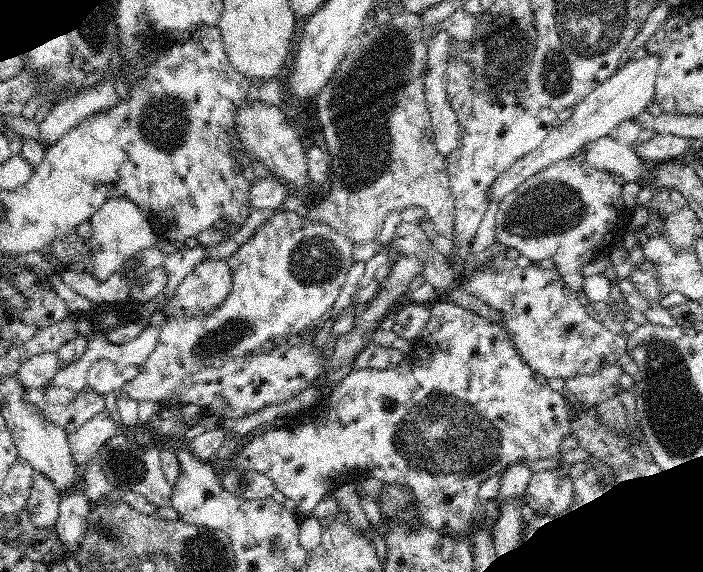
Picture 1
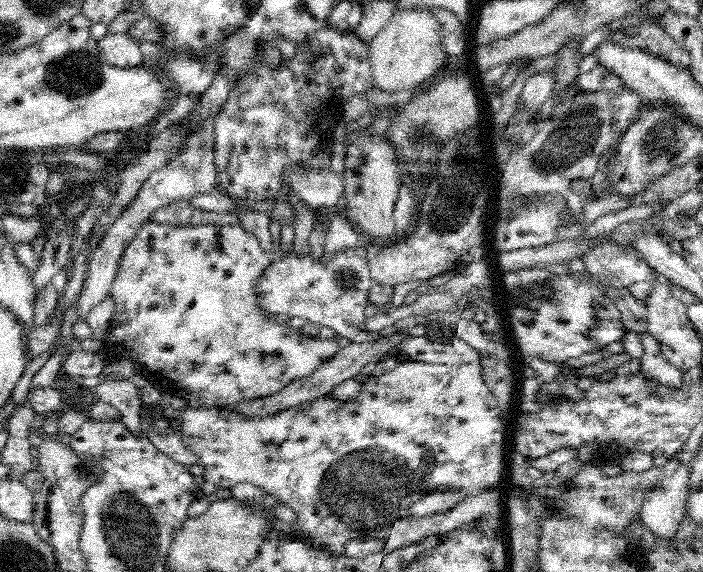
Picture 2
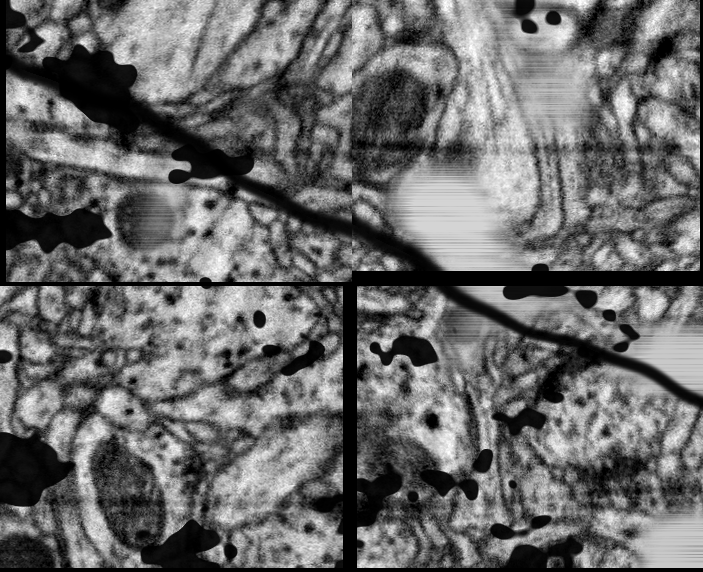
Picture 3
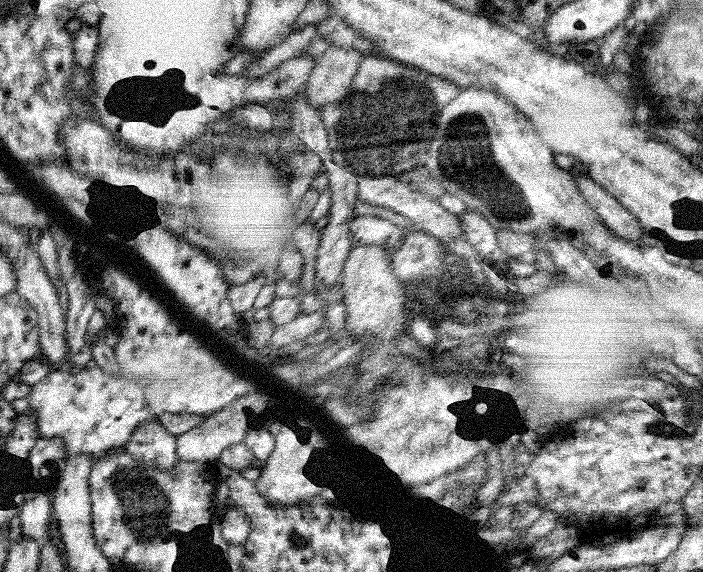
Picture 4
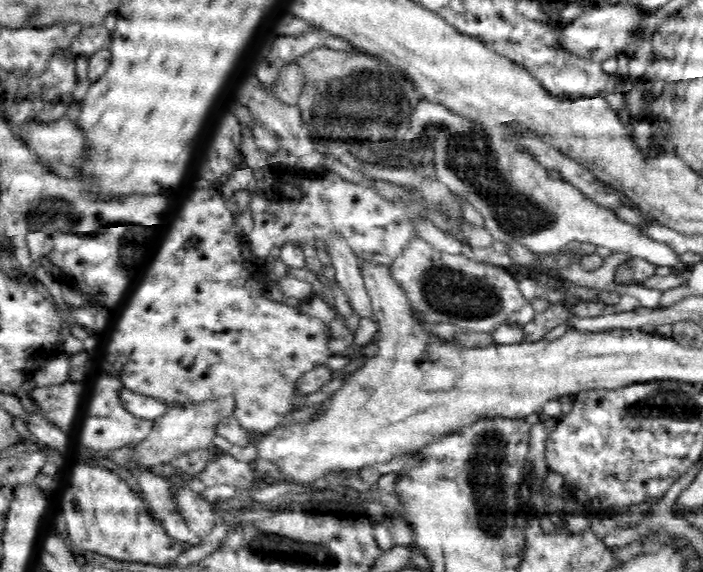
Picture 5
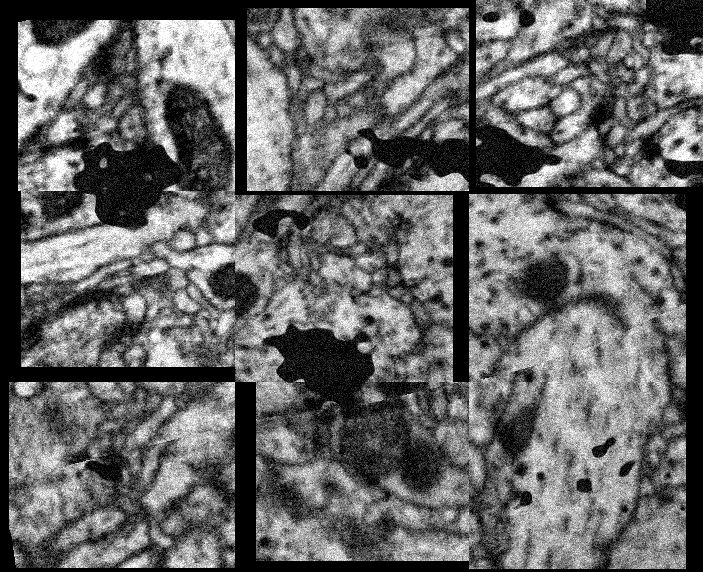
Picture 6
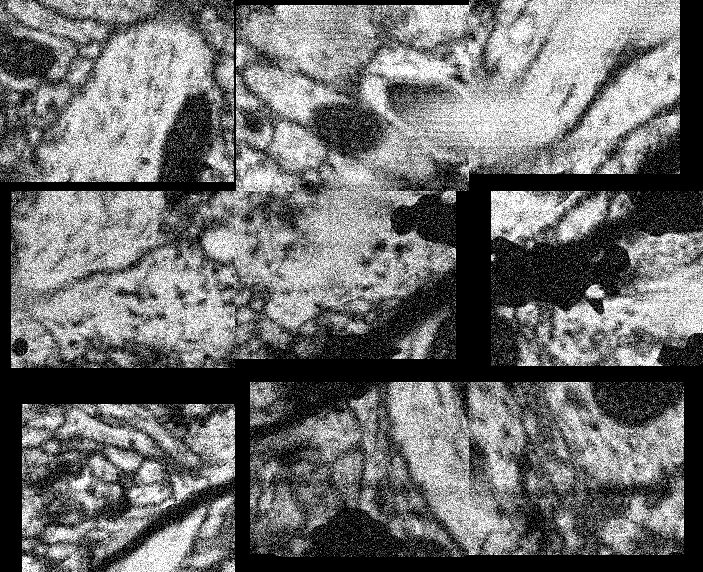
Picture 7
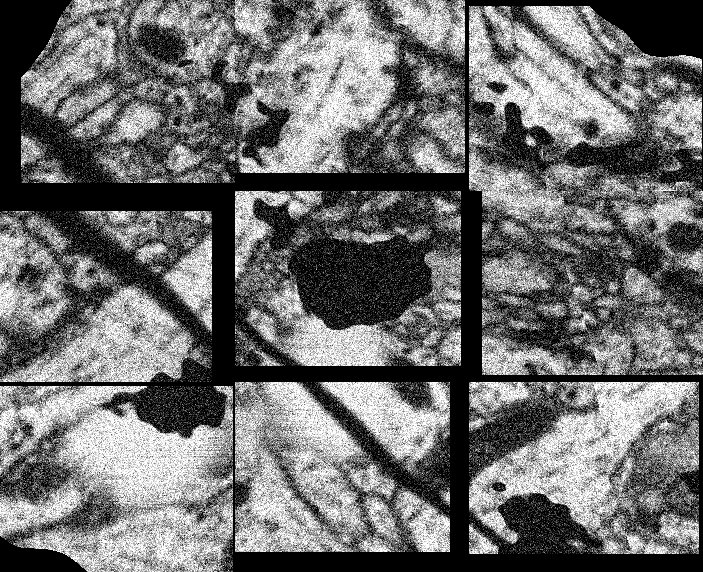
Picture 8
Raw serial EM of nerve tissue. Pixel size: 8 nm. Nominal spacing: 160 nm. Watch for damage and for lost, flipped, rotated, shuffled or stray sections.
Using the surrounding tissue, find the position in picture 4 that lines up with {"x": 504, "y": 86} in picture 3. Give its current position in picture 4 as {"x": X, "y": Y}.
{"x": 507, "y": 81}

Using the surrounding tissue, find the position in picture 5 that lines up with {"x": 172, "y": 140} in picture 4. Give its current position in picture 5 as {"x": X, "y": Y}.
{"x": 184, "y": 133}

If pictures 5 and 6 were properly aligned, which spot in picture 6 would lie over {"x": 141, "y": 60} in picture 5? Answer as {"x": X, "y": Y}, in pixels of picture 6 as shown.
{"x": 613, "y": 469}

